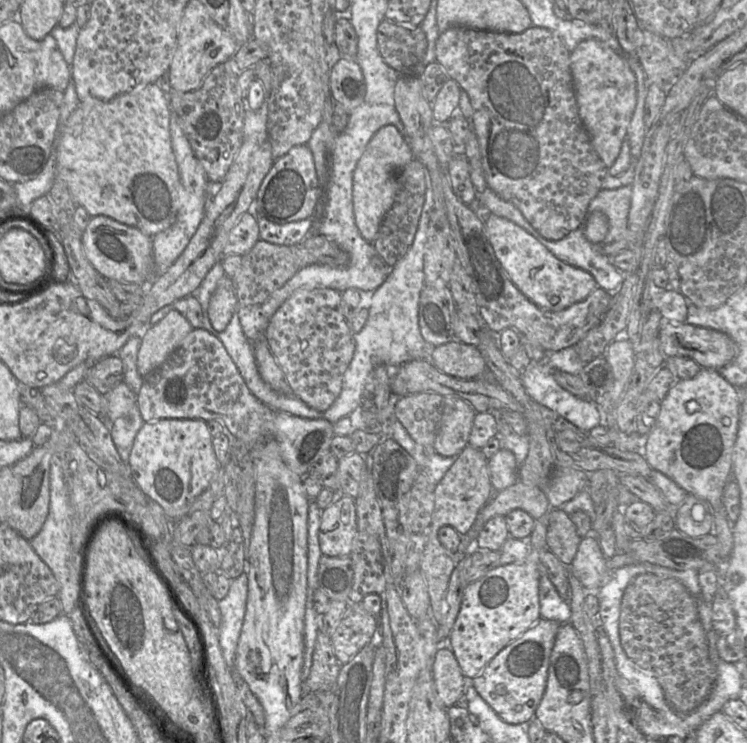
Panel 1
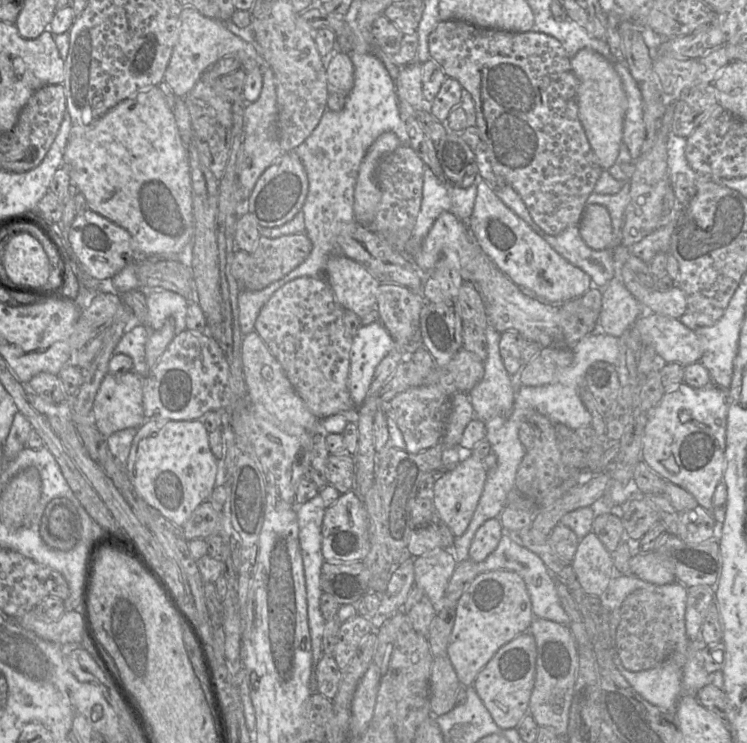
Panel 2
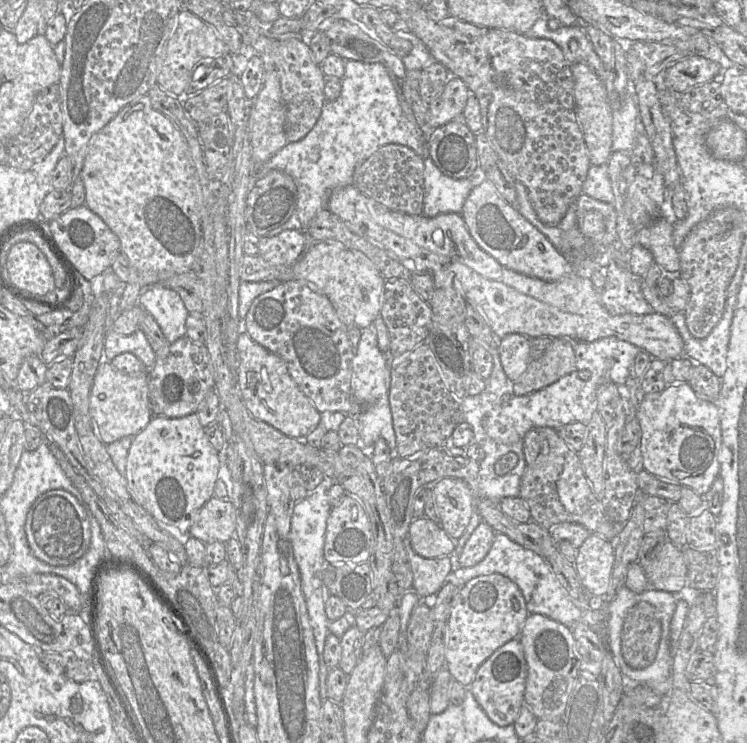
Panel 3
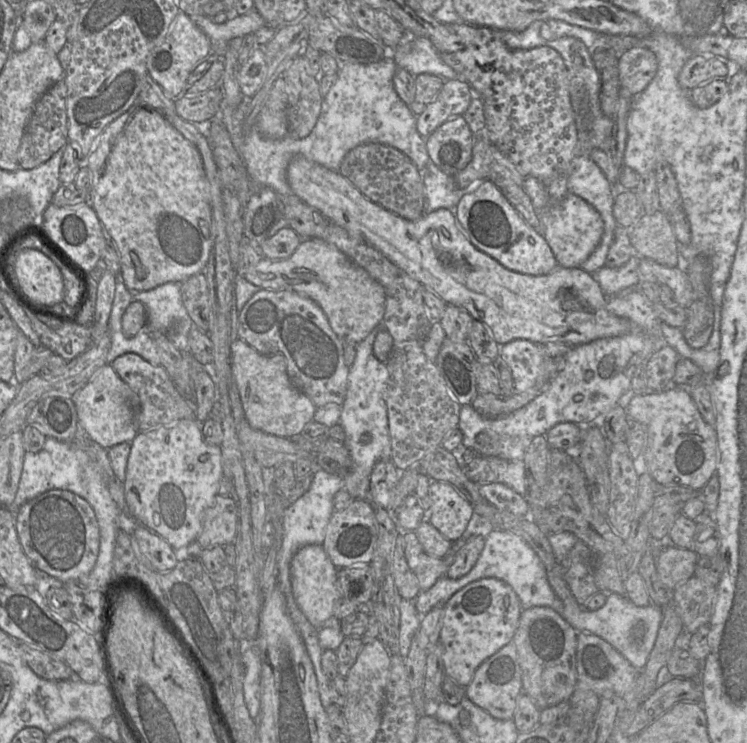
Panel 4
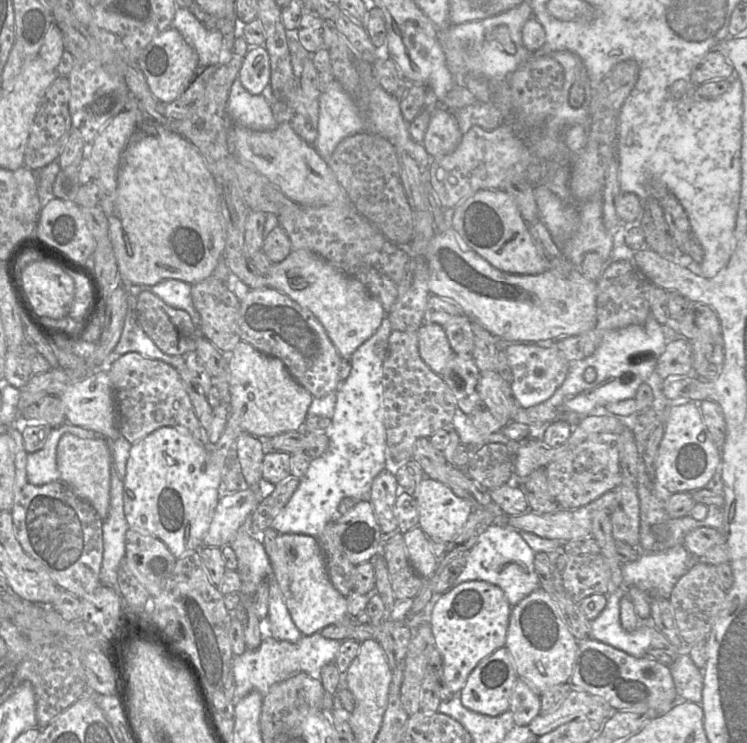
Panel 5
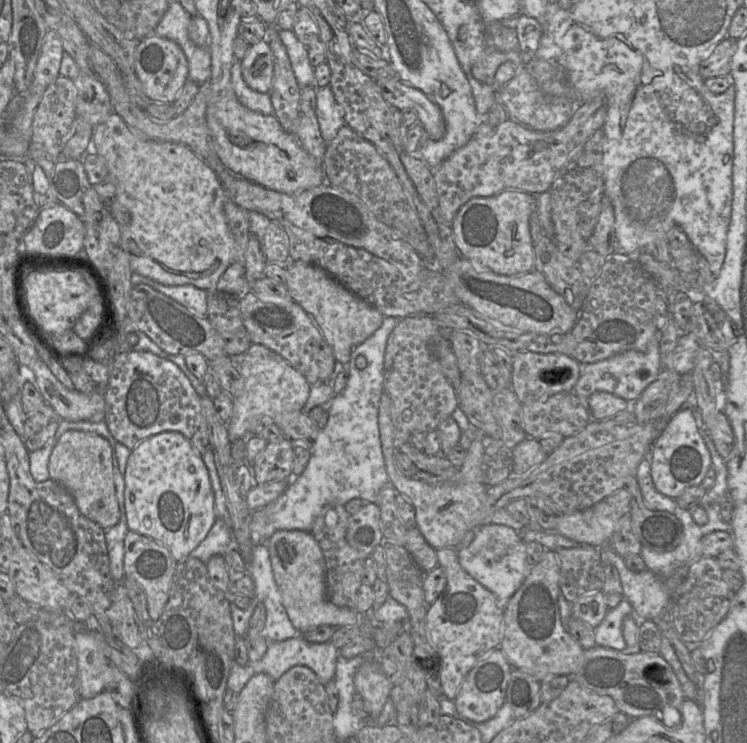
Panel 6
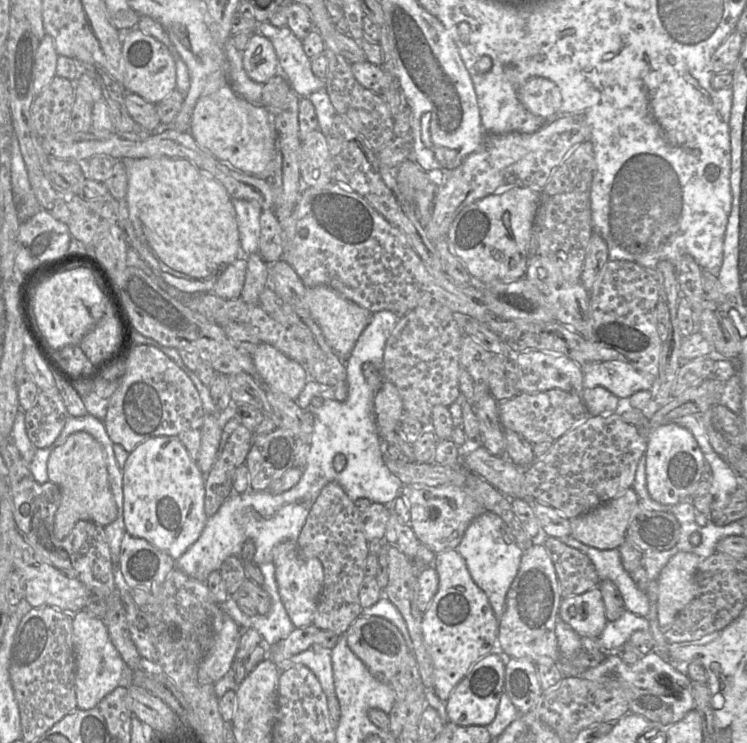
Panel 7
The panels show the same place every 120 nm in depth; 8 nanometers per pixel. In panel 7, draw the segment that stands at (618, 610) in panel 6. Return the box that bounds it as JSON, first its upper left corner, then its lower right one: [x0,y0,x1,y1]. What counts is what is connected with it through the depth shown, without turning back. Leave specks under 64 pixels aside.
[598,610,649,651]

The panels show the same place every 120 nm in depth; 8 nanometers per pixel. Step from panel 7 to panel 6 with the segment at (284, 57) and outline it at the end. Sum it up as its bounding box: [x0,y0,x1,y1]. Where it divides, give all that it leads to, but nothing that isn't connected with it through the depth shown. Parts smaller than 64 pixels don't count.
[278,29,315,88]

